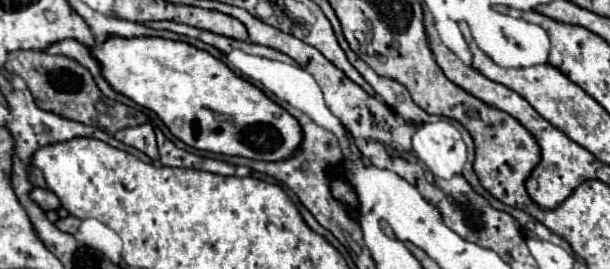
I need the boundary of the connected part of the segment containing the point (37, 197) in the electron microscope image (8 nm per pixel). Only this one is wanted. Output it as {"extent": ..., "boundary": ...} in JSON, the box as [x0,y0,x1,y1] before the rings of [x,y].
{"extent":[29,188,61,210],"boundary":[[[33,188],[29,192],[29,196],[31,196],[33,202],[39,204],[41,210],[57,210],[61,206],[59,200],[57,200],[57,196],[51,190],[45,190],[45,188]]]}

